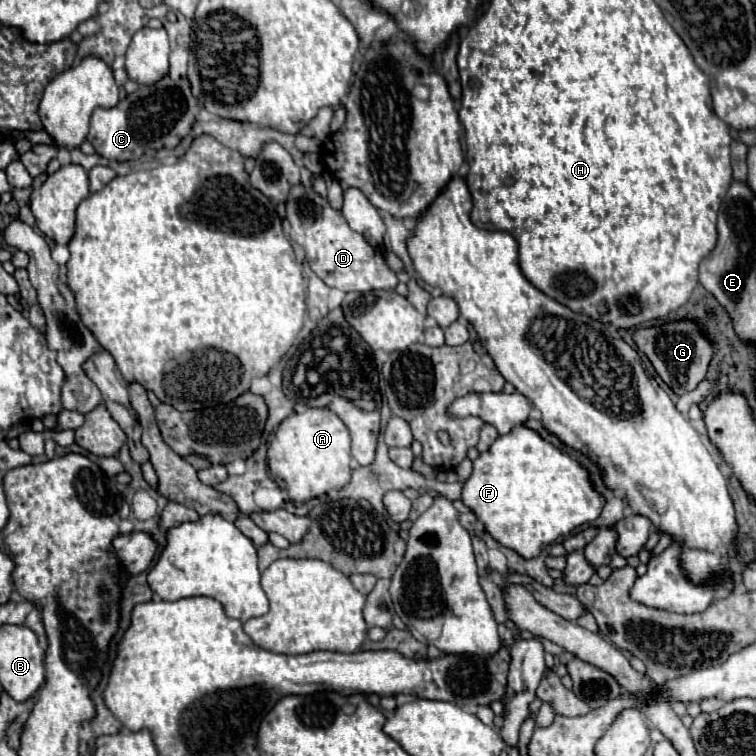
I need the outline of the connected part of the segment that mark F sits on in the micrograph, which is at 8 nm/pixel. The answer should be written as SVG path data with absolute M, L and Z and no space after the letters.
M517 426L509 434L499 436L491 448L473 462L473 472L461 490L461 500L483 522L487 534L491 534L501 546L515 550L525 560L539 556L539 552L559 536L569 536L577 526L593 522L605 504L605 500L593 490L589 474L571 456L559 452L525 426Z

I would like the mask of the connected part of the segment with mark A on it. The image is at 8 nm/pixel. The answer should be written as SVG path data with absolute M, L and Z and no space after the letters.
M309 408L303 414L291 414L277 428L267 450L271 480L289 492L289 500L299 506L329 490L343 488L351 478L351 438L347 426L327 408Z

